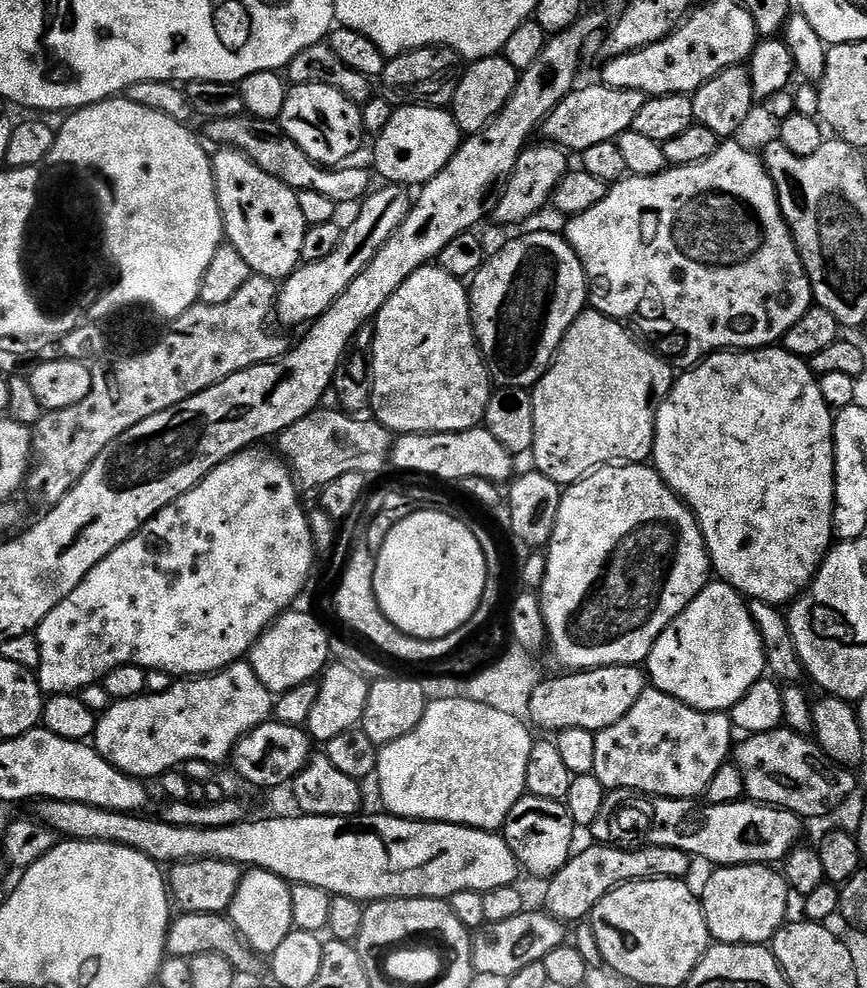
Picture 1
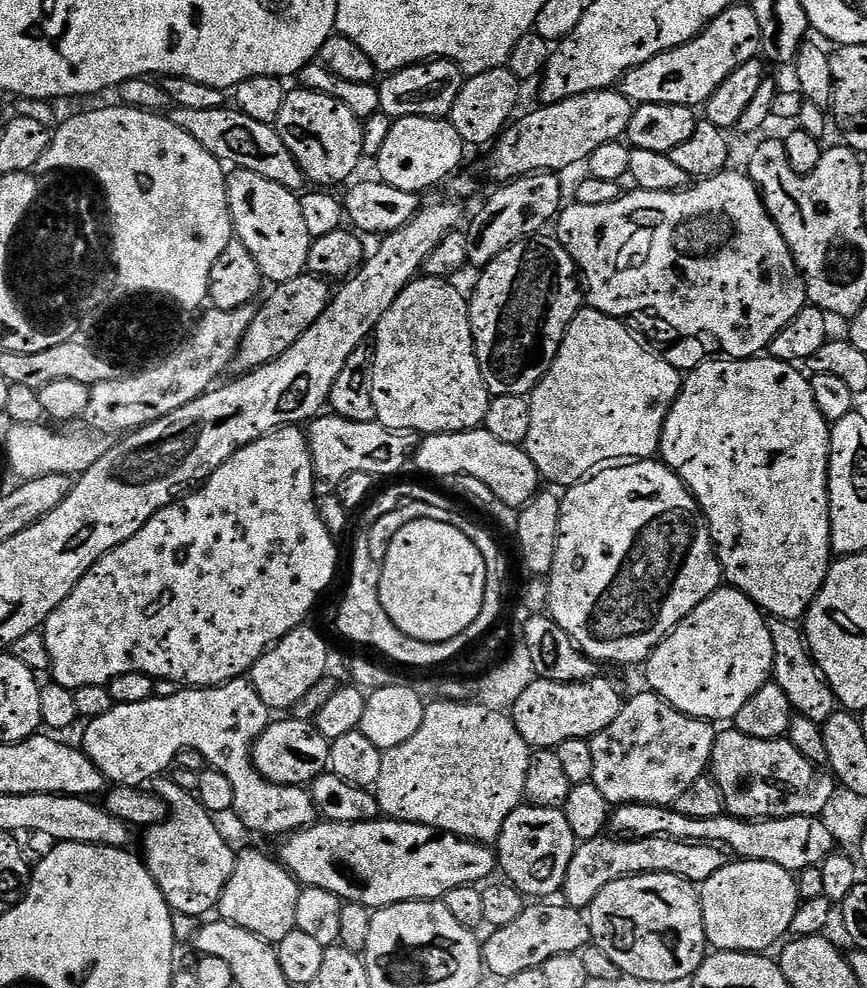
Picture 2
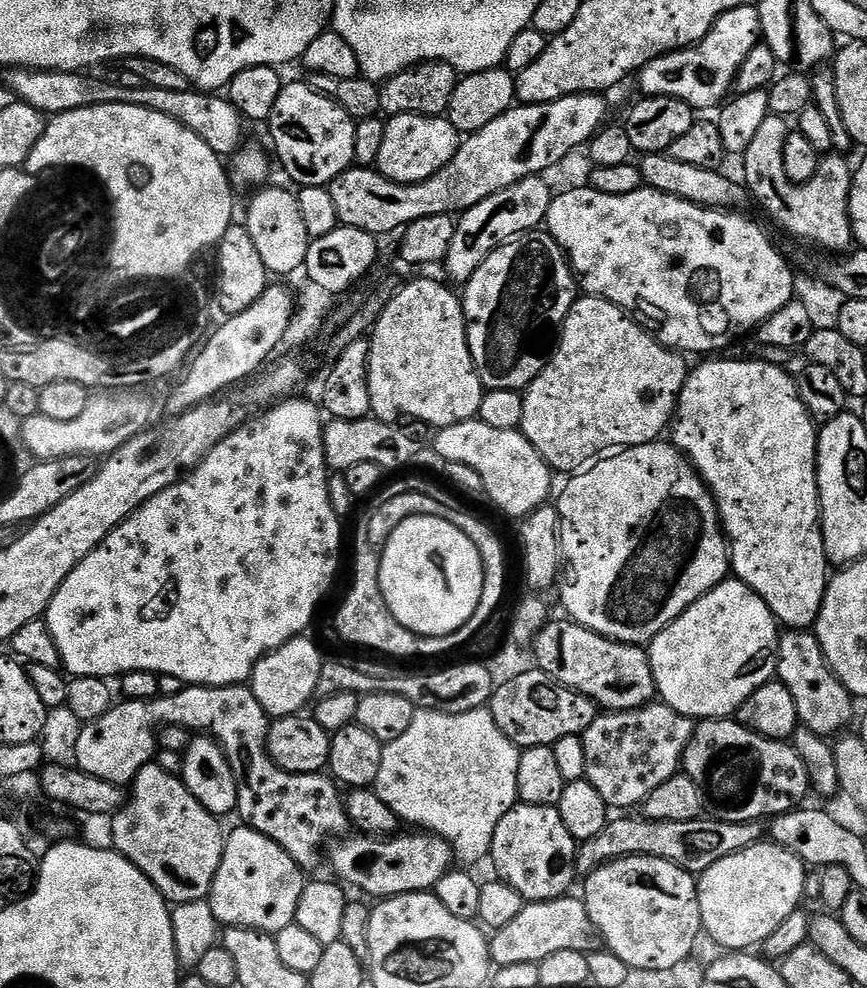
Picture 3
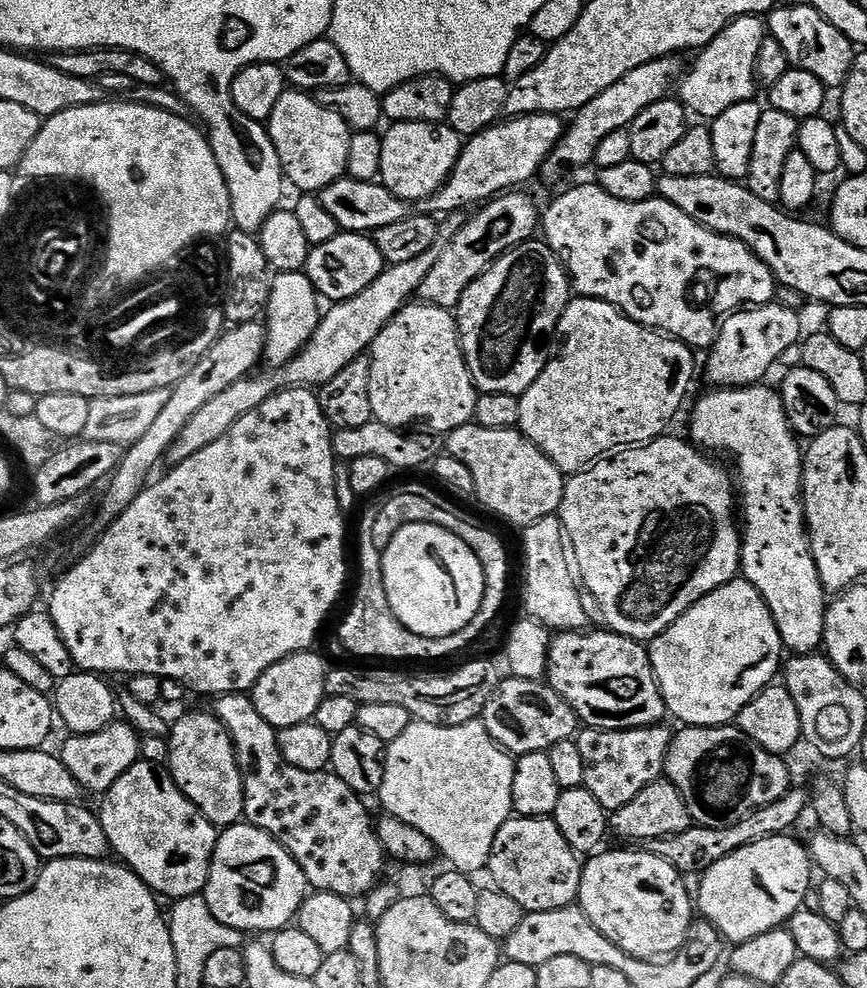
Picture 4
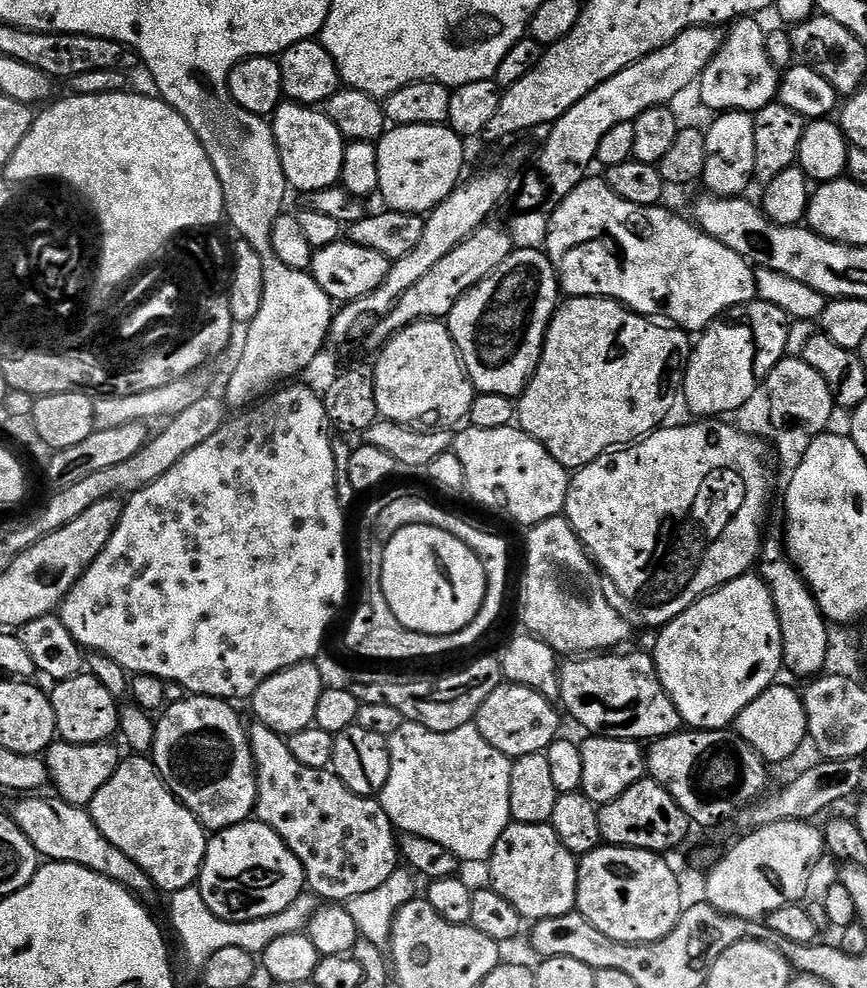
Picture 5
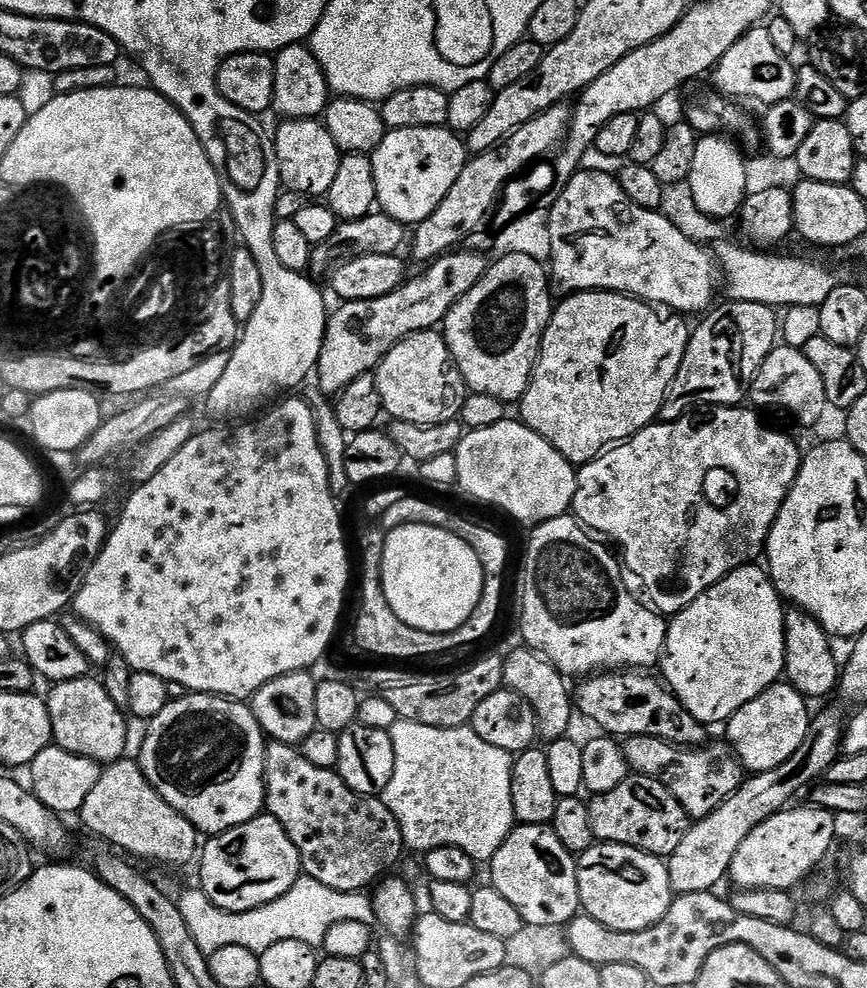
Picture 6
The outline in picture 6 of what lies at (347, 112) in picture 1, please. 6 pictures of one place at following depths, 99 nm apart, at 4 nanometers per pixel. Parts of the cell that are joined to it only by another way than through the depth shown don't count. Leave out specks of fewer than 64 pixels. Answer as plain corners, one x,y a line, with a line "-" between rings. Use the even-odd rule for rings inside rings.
319,119
284,120
281,125
281,128
274,132
281,185
287,191
297,192
309,198
327,197
330,186
337,177
342,157
338,146
334,146
334,138
330,138

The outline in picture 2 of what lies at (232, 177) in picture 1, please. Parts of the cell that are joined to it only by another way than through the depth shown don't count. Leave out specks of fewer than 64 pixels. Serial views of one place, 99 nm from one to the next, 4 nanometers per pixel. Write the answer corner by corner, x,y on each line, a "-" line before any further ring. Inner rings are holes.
236,170
228,181
228,209
232,212
235,239
241,240
254,254
265,281
273,285
285,284
305,275
308,255
314,237
306,230
302,206
297,193
256,173

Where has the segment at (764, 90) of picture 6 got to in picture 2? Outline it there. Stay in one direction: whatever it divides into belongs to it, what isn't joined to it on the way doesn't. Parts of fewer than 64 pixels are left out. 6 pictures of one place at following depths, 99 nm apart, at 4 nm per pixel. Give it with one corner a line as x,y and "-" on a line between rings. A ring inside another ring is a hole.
751,7
727,8
725,12
708,21
704,31
690,42
658,54
654,58
650,58
650,62
640,64
624,73
618,88
632,101
633,105
686,104
697,106
696,104
700,104
700,106
704,106
714,94
714,90
718,90
718,86
722,86
722,82
733,70
742,66
747,60
753,59
760,51
760,27
758,18
752,13

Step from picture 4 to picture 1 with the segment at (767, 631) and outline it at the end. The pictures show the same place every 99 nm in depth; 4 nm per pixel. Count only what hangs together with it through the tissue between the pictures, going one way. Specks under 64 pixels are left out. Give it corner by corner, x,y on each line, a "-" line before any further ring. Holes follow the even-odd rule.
709,582
662,630
646,661
651,687
703,712
728,712
765,675
764,643
752,621
752,609
736,589
723,582

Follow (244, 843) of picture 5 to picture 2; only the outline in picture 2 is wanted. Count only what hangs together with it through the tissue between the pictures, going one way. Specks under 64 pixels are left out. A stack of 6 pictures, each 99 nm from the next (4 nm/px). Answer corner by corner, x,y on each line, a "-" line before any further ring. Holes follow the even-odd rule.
240,852
236,865
220,895
218,916
231,924
242,926
258,934
269,944
279,945
286,934
296,926
296,903
300,897
301,885
283,864
272,860
264,852

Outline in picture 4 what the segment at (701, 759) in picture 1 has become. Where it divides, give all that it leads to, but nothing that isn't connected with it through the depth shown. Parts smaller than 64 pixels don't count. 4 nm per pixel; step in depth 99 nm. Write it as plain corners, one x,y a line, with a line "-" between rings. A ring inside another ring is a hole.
663,723
636,729
585,727
575,737
586,773
584,787
590,790
590,794
594,794
594,798
598,798
598,802
602,802
609,814
622,810
626,802
638,798
646,786
664,776
666,754
674,735
673,729
664,727

